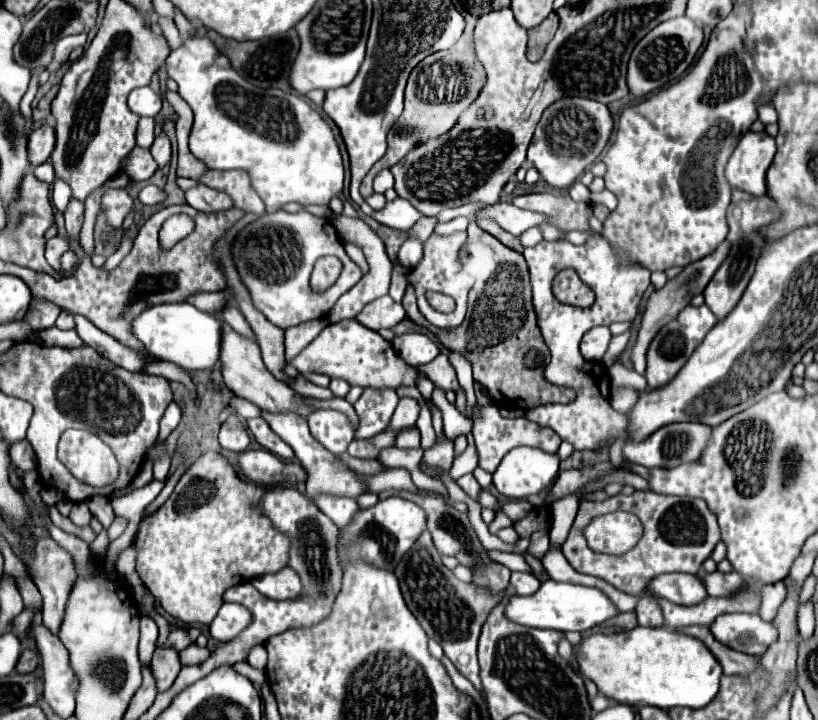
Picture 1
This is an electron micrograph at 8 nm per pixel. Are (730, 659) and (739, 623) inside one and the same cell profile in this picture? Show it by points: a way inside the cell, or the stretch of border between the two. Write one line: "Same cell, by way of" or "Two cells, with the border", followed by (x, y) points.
Two cells, with the border (709, 627), (710, 632), (716, 637), (718, 642), (738, 652), (757, 657)

